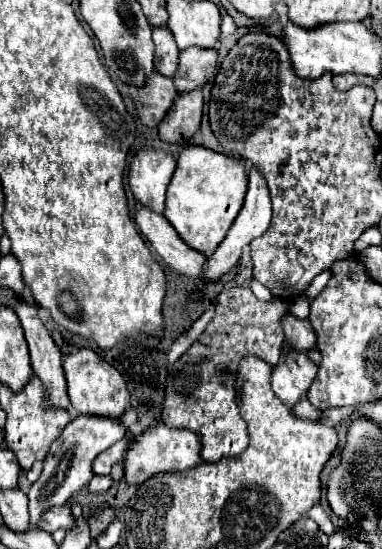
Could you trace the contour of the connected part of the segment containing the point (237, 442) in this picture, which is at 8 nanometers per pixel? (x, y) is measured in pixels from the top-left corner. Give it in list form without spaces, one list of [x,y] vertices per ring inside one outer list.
[[[234,281],[224,283],[222,293],[214,305],[214,319],[208,323],[206,331],[198,341],[172,365],[166,379],[166,401],[164,401],[164,423],[168,427],[184,427],[202,437],[202,459],[218,461],[220,457],[238,457],[248,447],[246,421],[240,417],[238,409],[238,365],[246,355],[256,355],[270,365],[278,363],[278,345],[282,343],[282,329],[278,329],[278,317],[288,311],[288,303],[282,299],[262,303],[254,297],[248,287],[240,287]]]

